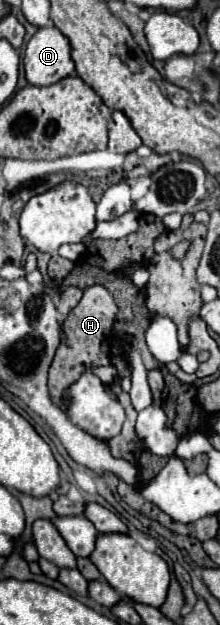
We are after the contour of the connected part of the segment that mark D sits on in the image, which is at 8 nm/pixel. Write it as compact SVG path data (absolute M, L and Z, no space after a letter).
M56 27L38 29L26 45L24 75L30 85L52 85L74 73L70 43Z

